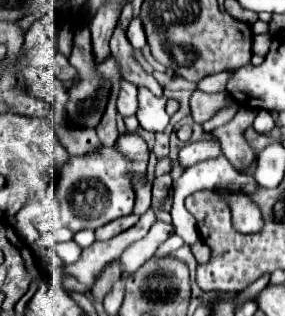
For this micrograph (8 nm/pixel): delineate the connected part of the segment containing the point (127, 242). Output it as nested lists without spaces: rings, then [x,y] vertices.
[[[148,209],[140,221],[130,227],[128,231],[112,237],[112,239],[106,239],[106,241],[96,241],[92,243],[90,247],[82,249],[82,255],[80,259],[70,265],[70,267],[64,267],[64,271],[68,271],[72,277],[76,277],[80,283],[84,283],[88,289],[92,289],[92,285],[96,283],[96,279],[102,275],[102,271],[120,259],[120,255],[124,253],[124,249],[128,249],[134,241],[142,239],[150,225],[156,221],[156,215],[152,209]]]

